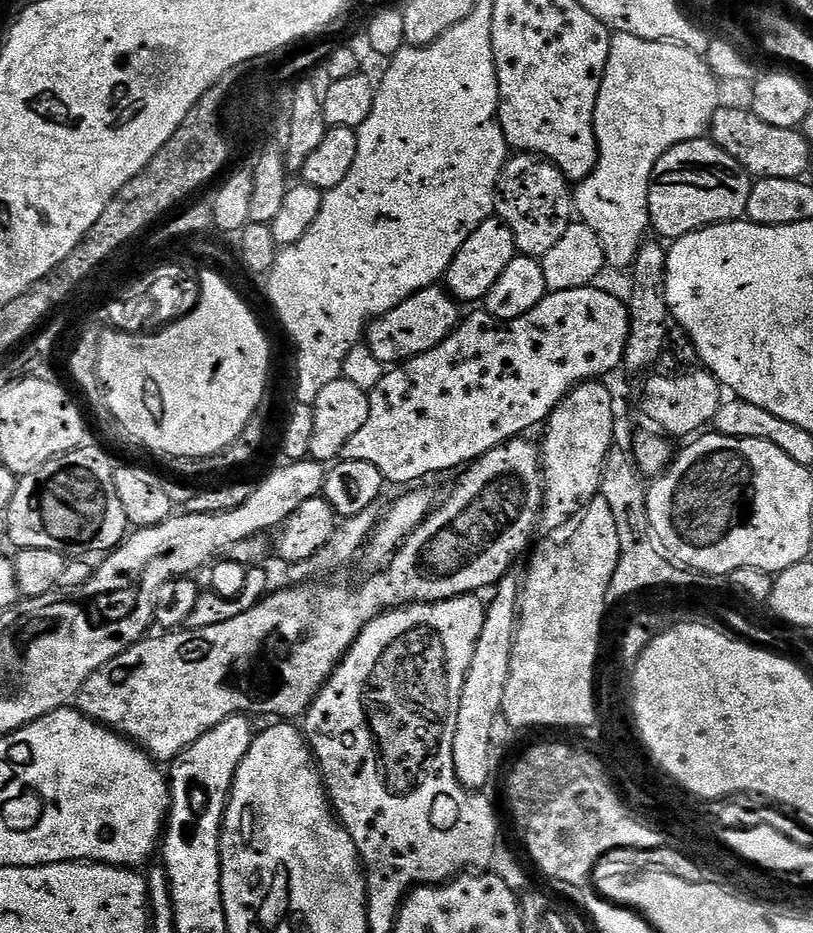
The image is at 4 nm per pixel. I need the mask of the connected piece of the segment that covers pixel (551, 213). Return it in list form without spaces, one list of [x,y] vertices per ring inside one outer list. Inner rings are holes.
[[[513,155],[498,178],[495,215],[510,226],[519,255],[543,258],[574,223],[574,192],[570,181],[543,156]]]

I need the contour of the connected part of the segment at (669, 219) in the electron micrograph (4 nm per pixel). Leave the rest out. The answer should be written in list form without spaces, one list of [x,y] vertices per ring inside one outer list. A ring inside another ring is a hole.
[[[701,138],[682,142],[671,148],[666,155],[654,166],[654,174],[648,191],[648,219],[657,237],[671,242],[680,236],[696,232],[711,224],[725,224],[727,220],[739,220],[746,213],[746,202],[750,198],[754,180],[745,172],[737,160],[730,158],[711,139]]]

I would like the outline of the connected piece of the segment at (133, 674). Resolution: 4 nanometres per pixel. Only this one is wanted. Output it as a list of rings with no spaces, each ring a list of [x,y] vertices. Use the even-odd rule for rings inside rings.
[[[517,438],[507,440],[500,444],[494,450],[490,450],[485,456],[478,460],[473,460],[459,473],[460,481],[452,488],[452,493],[444,501],[437,503],[428,517],[416,527],[412,533],[407,536],[388,561],[383,570],[372,574],[372,577],[365,582],[361,588],[335,588],[328,582],[316,582],[307,584],[297,584],[295,586],[281,587],[281,592],[273,591],[265,595],[263,600],[259,600],[246,614],[238,614],[238,618],[230,618],[230,622],[222,622],[219,626],[206,626],[205,628],[188,628],[187,630],[172,630],[167,634],[149,635],[143,640],[139,640],[134,646],[130,646],[116,660],[112,660],[106,666],[99,668],[82,686],[82,690],[76,696],[75,707],[84,715],[92,720],[97,720],[99,724],[105,724],[114,732],[119,732],[121,736],[128,737],[133,744],[140,745],[153,760],[157,762],[171,762],[190,747],[202,734],[214,730],[226,718],[238,716],[241,714],[253,714],[257,712],[260,716],[272,716],[268,718],[300,718],[308,711],[309,706],[314,702],[314,698],[324,688],[325,682],[332,677],[332,671],[336,665],[344,659],[344,655],[350,650],[350,646],[362,634],[362,630],[374,617],[381,616],[393,608],[402,608],[409,604],[433,604],[439,600],[449,600],[455,596],[467,596],[469,594],[483,593],[483,588],[491,589],[499,584],[500,579],[509,575],[512,563],[523,554],[529,551],[528,543],[532,540],[532,535],[536,532],[536,523],[539,525],[542,520],[542,509],[544,506],[544,469],[542,467],[542,452],[539,447],[536,448],[528,441],[528,438]]]

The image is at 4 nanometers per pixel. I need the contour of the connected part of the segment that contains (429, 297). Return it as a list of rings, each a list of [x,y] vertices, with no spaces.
[[[443,287],[423,288],[368,325],[368,349],[372,351],[374,358],[378,358],[378,362],[386,366],[399,366],[412,356],[426,354],[426,350],[434,350],[438,342],[445,340],[456,329],[462,319],[460,308],[461,305]]]

